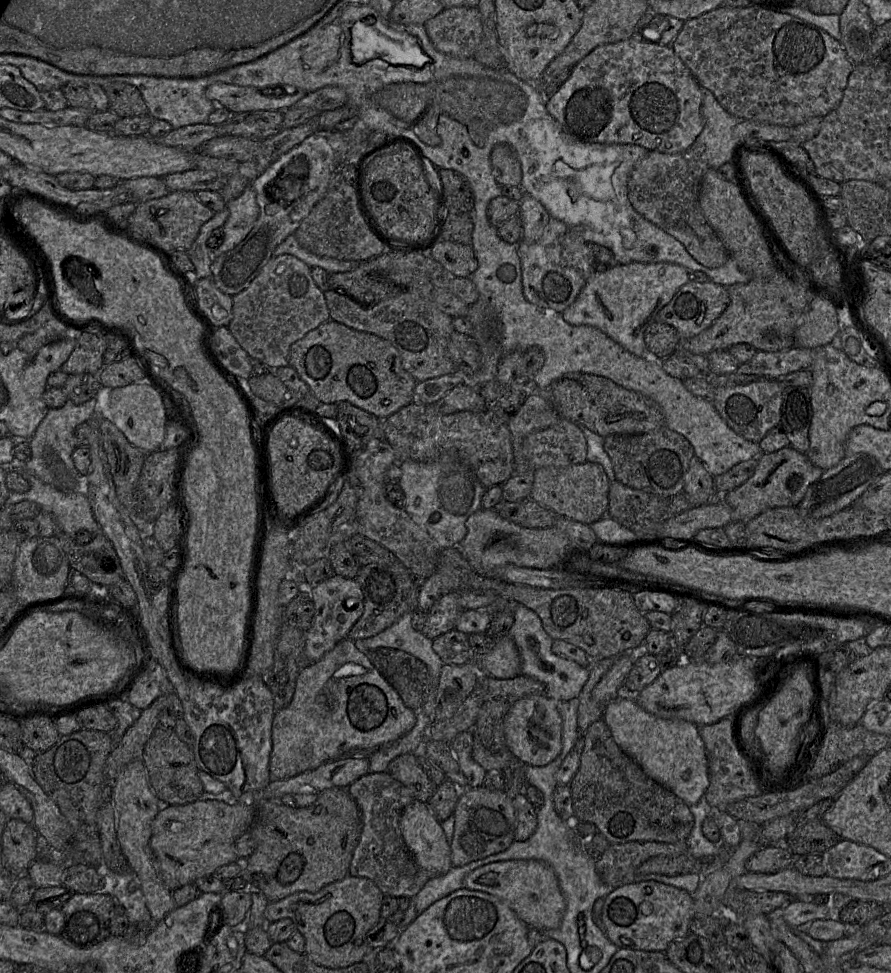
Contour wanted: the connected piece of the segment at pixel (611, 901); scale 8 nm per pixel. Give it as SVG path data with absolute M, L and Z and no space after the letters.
M654 880L616 887L605 897L602 921L607 937L619 948L665 952L670 943L690 933L694 898L687 891Z

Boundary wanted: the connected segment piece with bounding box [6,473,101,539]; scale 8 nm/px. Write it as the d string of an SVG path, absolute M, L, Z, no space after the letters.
M22 475L30 484L29 490L24 493L10 491L6 505L23 500L36 503L43 512L50 514L57 526L72 539L81 529L91 533L101 531L86 495L79 492L63 492L33 475Z

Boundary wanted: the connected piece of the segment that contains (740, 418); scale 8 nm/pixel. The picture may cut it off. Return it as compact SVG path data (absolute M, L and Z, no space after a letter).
M765 380L718 390L713 405L737 434L759 443L772 428L780 425L784 388L778 380Z

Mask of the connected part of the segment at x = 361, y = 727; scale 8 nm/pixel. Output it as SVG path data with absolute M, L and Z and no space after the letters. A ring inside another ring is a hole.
M343 639L319 661L301 670L291 703L275 712L269 762L270 781L288 779L340 758L368 757L372 751L409 733L415 723L416 712L405 706L368 656L356 648L354 641Z

